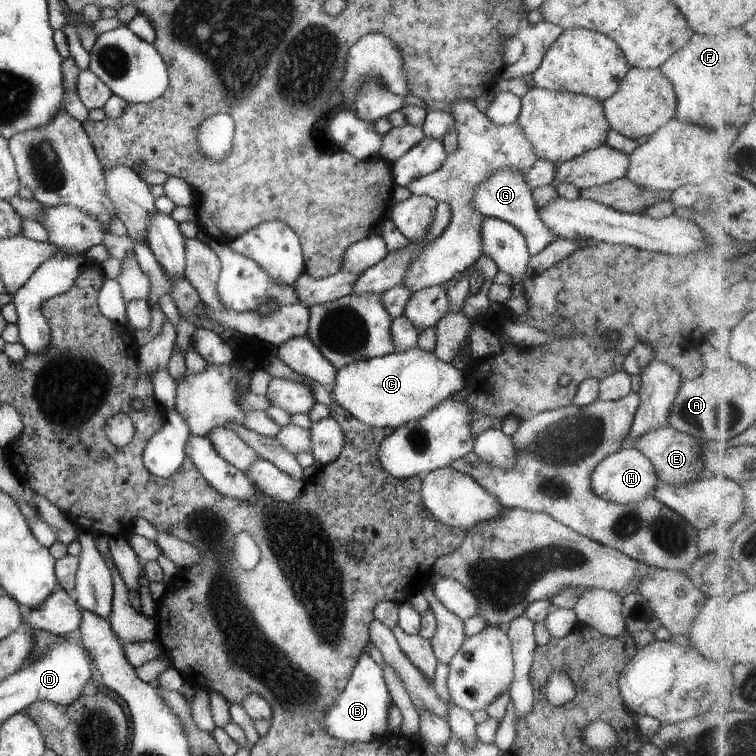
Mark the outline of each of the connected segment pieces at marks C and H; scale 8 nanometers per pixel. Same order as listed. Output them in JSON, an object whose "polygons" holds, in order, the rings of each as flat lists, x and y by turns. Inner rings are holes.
{"polygons":[[[417,345,403,352,392,352,385,356,373,357,360,360,336,370,333,384,328,388,332,404,339,405,347,410,353,418,373,428,397,428,410,420,419,420,429,410,439,406,439,402,447,396,461,390,465,385,463,382,464,371,453,368,451,363,443,364,435,358,435,355,425,350,419,350]],[[619,448,613,454,605,456,588,476,589,482,591,482,589,484,591,492,595,496,621,504,633,504,651,498,651,492,653,492,658,479,651,462,641,455,639,450,628,448]]]}

